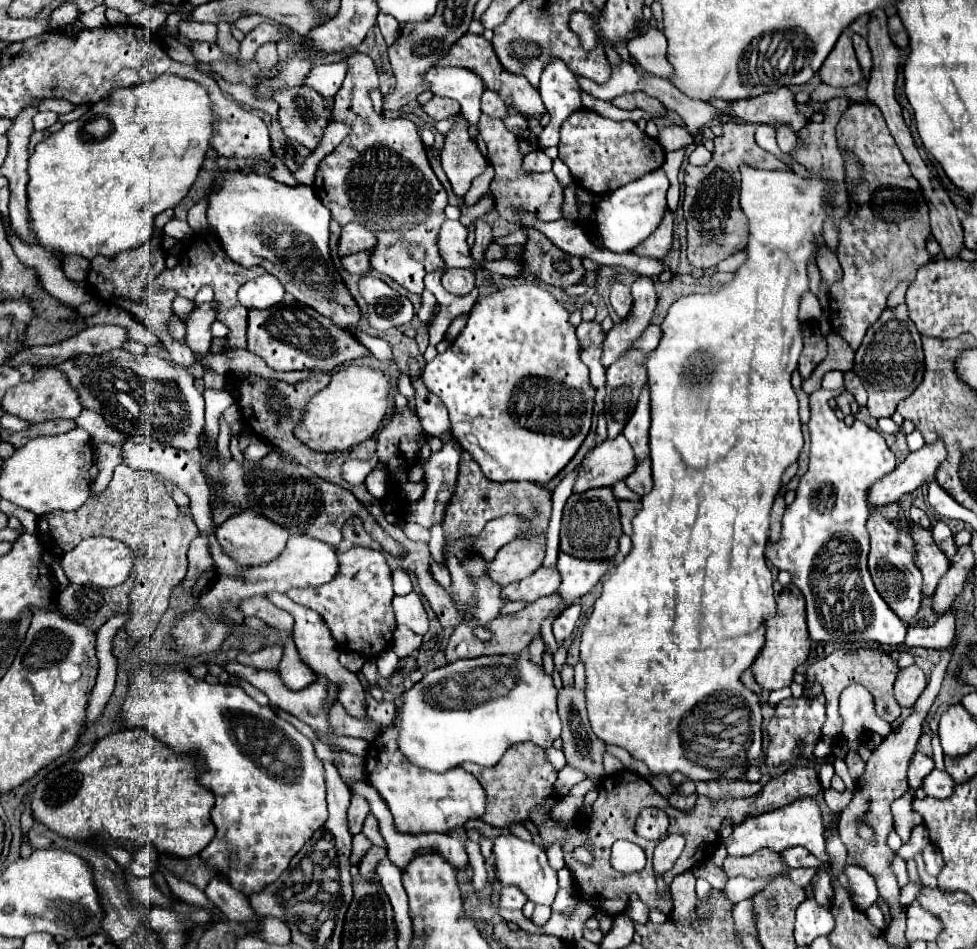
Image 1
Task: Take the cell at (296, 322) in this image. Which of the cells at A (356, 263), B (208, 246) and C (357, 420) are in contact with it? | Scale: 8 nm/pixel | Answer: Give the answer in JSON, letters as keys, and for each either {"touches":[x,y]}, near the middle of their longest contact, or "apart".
{"A":"apart","B":{"touches":[247,329]},"C":{"touches":[344,365]}}

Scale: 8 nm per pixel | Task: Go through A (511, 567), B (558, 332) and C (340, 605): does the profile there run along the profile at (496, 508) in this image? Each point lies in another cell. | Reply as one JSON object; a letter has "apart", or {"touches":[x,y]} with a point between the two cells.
{"A":{"touches":[528,537]},"B":{"touches":[495,480]},"C":"apart"}

